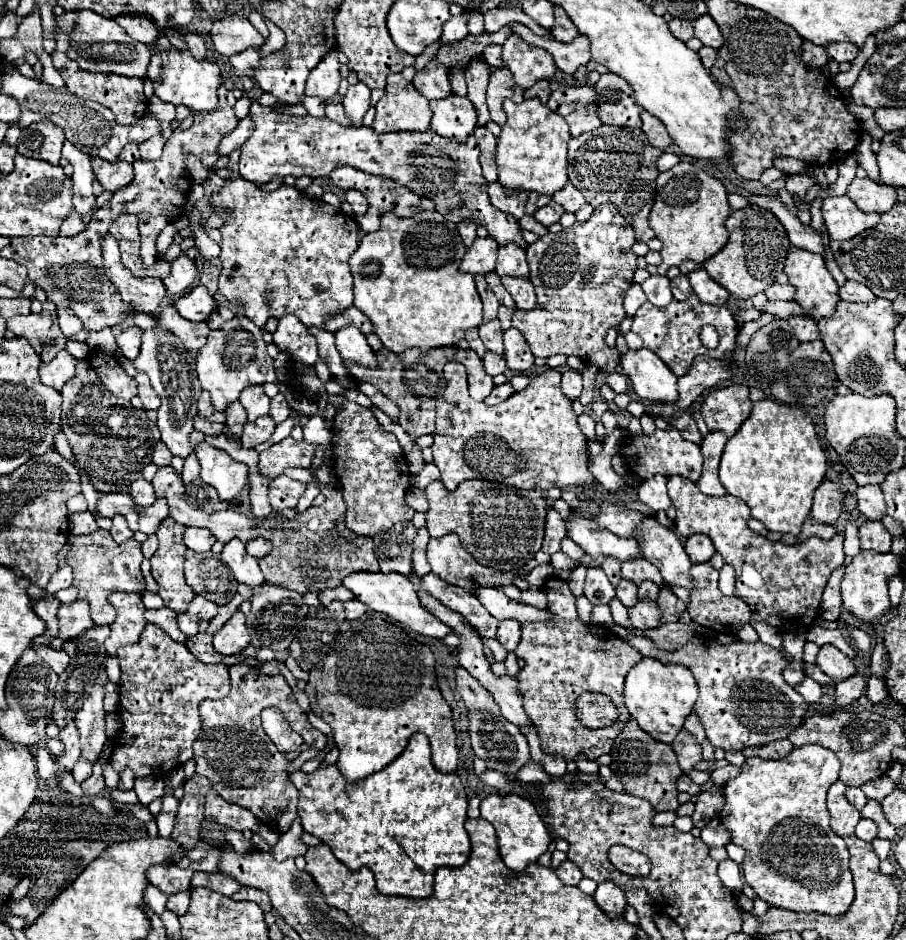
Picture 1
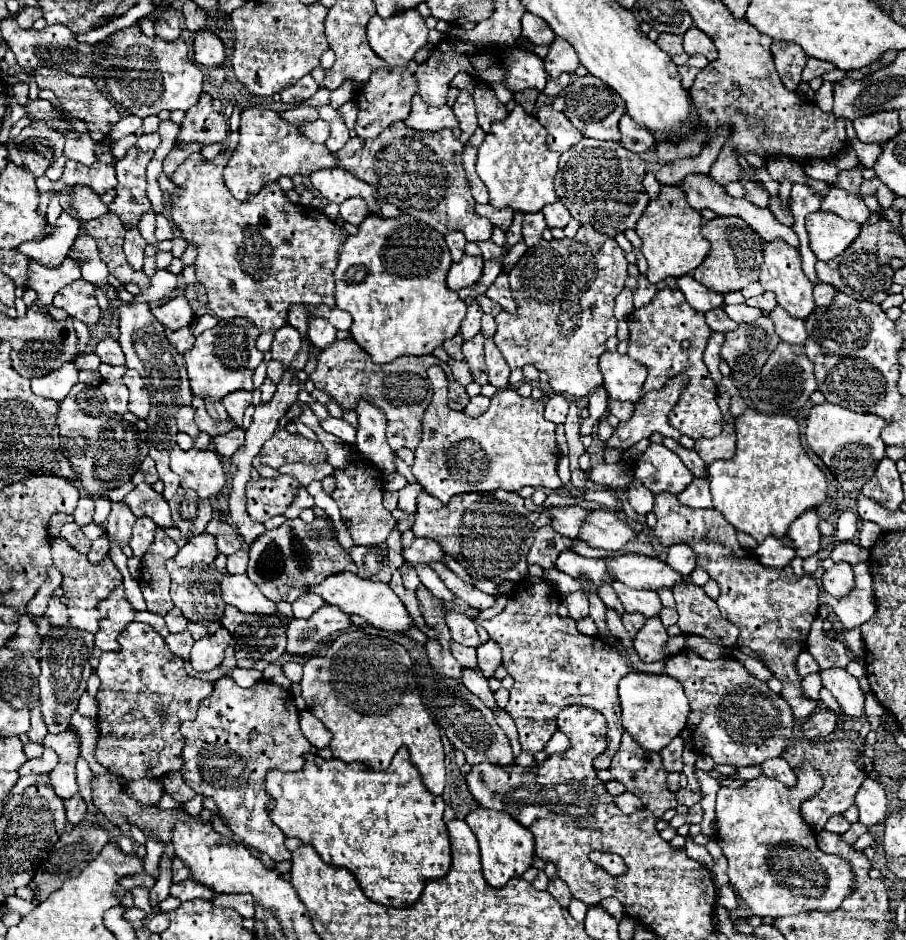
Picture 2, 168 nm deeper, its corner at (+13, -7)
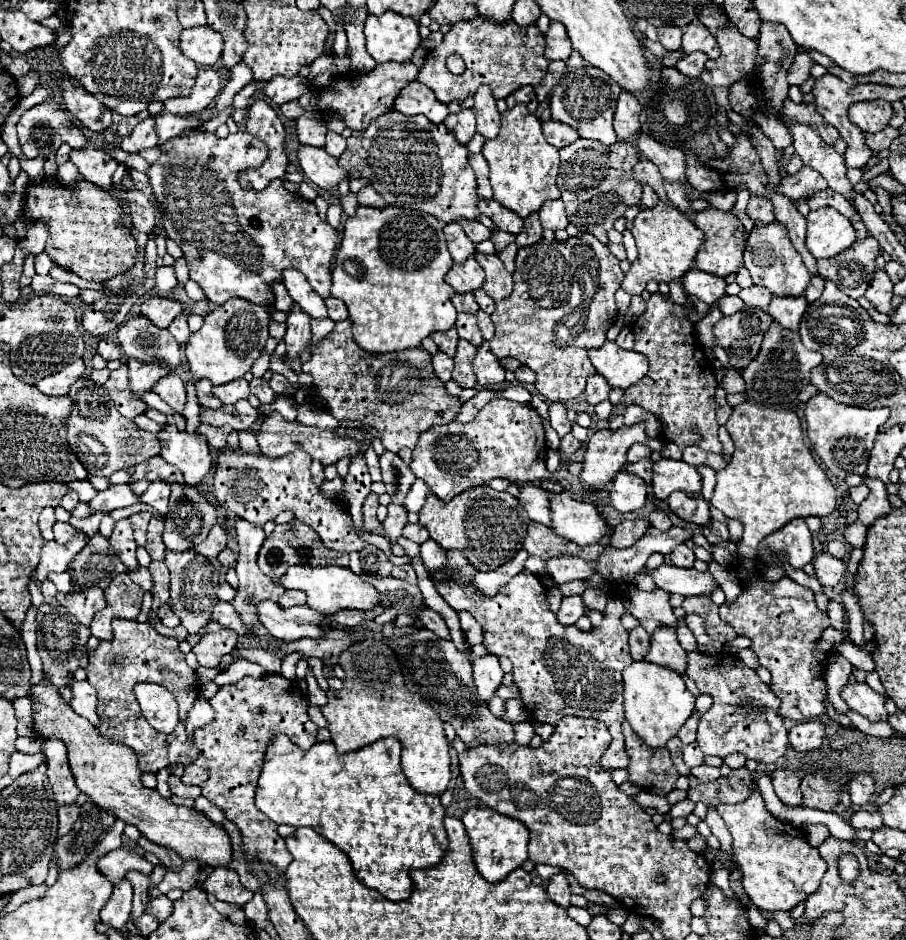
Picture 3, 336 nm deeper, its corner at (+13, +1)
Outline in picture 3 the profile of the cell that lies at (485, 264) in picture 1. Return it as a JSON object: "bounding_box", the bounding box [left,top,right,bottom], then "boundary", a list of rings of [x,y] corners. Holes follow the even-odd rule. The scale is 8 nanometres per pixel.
{"bounding_box":[446,256,484,294],"boundary":[[[474,256],[468,258],[468,262],[464,264],[454,264],[450,268],[450,272],[446,274],[446,282],[454,288],[454,292],[458,294],[466,294],[466,292],[474,292],[478,288],[482,288],[484,282],[484,270],[480,268],[480,264],[474,260]]]}

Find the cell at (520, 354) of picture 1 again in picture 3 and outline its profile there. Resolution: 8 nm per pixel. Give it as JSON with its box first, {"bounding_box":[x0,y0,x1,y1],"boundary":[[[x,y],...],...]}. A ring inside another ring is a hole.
{"bounding_box":[474,342,504,386],"boundary":[[[488,342],[478,348],[478,354],[474,358],[474,376],[482,386],[504,382],[504,368],[500,366],[500,360],[490,352]]]}

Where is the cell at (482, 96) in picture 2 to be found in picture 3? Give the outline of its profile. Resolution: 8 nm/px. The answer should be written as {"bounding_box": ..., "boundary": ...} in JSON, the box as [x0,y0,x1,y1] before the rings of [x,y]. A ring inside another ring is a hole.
{"bounding_box":[474,86,500,140],"boundary":[[[480,86],[474,94],[474,110],[476,110],[476,132],[486,140],[498,136],[500,130],[500,114],[496,108],[496,100],[488,86]]]}

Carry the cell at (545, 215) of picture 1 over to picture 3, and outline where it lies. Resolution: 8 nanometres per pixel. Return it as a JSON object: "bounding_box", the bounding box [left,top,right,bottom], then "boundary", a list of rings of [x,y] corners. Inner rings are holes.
{"bounding_box":[516,214,542,248],"boundary":[[[530,214],[530,216],[524,220],[522,232],[516,236],[516,244],[518,244],[518,248],[524,248],[524,246],[536,244],[538,240],[542,240],[540,218],[538,218],[538,214]]]}

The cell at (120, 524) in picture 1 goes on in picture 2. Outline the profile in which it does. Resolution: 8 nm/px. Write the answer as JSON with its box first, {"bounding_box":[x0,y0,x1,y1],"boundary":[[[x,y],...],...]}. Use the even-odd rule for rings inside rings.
{"bounding_box":[88,536,110,562],"boundary":[[[100,536],[100,538],[96,538],[96,540],[92,542],[92,548],[90,548],[90,552],[88,552],[88,560],[90,560],[90,562],[100,562],[100,560],[108,554],[108,550],[110,550],[108,538],[106,538],[106,536]]]}

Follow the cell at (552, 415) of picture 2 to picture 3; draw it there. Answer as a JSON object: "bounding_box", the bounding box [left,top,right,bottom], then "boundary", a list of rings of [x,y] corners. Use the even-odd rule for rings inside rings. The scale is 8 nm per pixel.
{"bounding_box":[550,404,572,438],"boundary":[[[550,404],[550,424],[558,432],[560,438],[564,438],[572,430],[572,422],[566,418],[566,406],[564,404]]]}

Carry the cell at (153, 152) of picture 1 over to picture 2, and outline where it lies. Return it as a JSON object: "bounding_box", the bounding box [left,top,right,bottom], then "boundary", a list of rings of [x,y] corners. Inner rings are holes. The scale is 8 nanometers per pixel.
{"bounding_box":[136,132,160,152],"boundary":[[[154,132],[154,134],[142,134],[140,140],[136,142],[136,148],[140,152],[148,152],[148,150],[156,150],[160,144],[160,134]]]}

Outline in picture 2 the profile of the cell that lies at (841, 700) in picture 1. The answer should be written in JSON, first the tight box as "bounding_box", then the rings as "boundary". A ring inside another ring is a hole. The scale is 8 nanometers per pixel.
{"bounding_box":[802,708,838,738],"boundary":[[[830,708],[818,710],[814,716],[810,716],[802,724],[804,736],[806,738],[824,738],[826,734],[830,734],[836,728],[836,718],[838,718],[838,714],[834,710],[830,710]]]}

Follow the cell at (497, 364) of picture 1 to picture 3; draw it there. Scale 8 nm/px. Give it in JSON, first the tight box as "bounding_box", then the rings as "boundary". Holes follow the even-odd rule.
{"bounding_box":[432,352,454,382],"boundary":[[[436,352],[436,354],[432,356],[432,368],[434,368],[436,376],[438,376],[442,382],[448,382],[448,380],[452,378],[452,368],[454,368],[452,362],[454,362],[454,360],[448,358],[448,356],[442,354],[442,352]]]}

